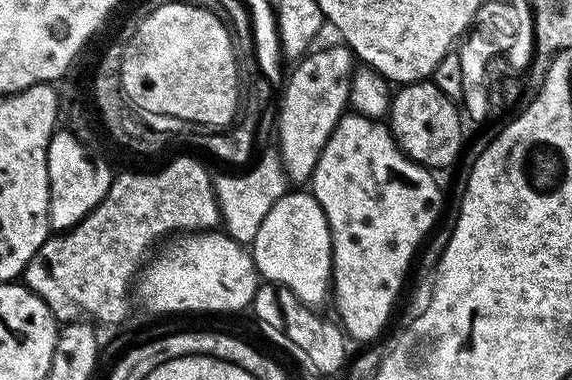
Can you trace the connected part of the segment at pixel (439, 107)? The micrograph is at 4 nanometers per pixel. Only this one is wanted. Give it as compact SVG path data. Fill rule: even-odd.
M434 82L408 83L394 92L389 126L395 142L411 162L436 169L449 166L463 147L463 127L459 124L459 115L461 119L456 100L446 96Z

